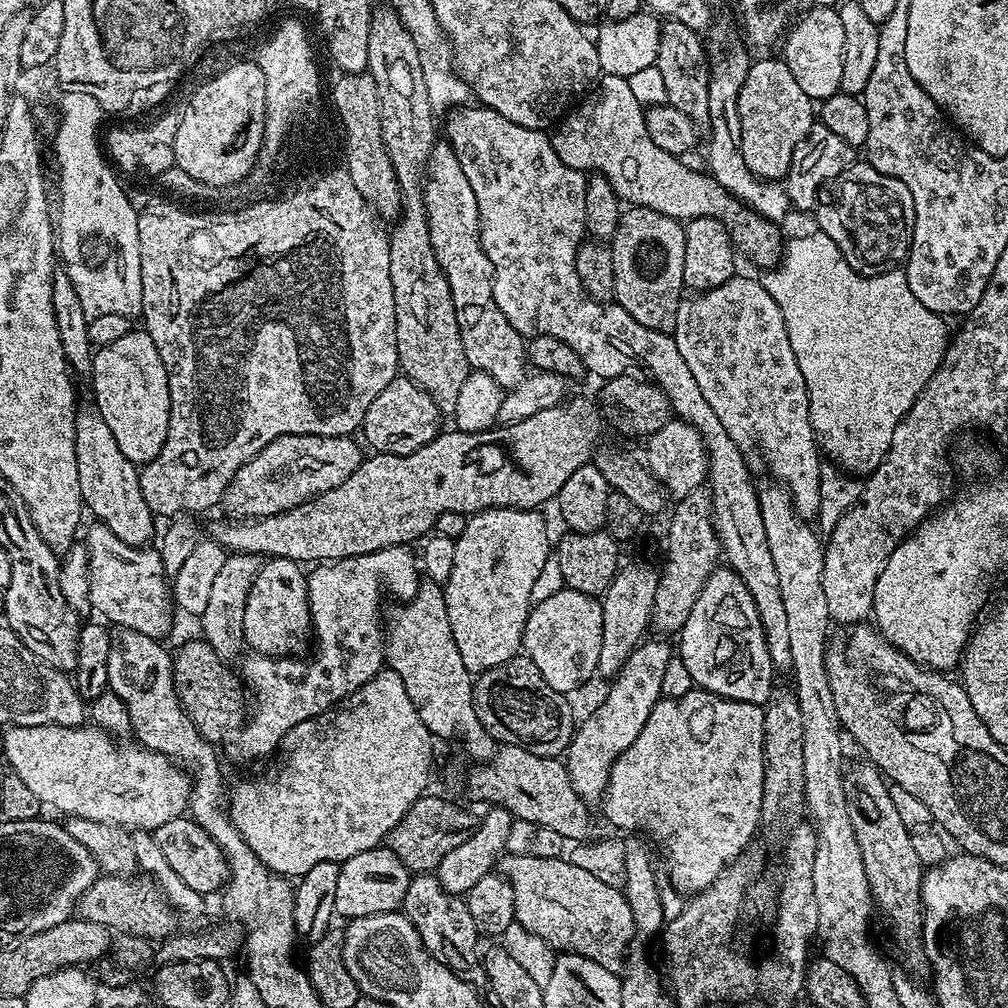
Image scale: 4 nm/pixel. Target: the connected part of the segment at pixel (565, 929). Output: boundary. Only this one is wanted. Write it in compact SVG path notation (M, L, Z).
M504 854L498 861L498 872L508 880L511 889L514 890L515 923L530 930L530 934L542 938L542 942L550 945L557 954L585 956L598 962L598 966L617 974L625 971L624 959L628 956L628 947L632 944L632 936L637 935L637 930L634 914L621 889L606 886L606 882L602 882L602 878L594 878L590 870L582 870L582 866L574 866L571 859L559 856L526 858Z

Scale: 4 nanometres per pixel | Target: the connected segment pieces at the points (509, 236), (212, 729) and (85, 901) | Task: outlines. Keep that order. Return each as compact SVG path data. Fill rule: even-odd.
M483 106L468 107L457 107L451 113L453 116L448 120L446 140L462 166L462 174L466 174L470 187L474 189L474 198L478 200L480 237L486 258L490 258L494 302L498 302L498 310L506 314L506 322L510 322L510 326L514 326L514 330L518 330L522 337L562 338L562 342L566 342L566 346L570 346L570 350L582 358L585 369L591 375L593 372L599 378L611 378L643 373L664 391L673 413L694 426L694 430L698 430L704 439L704 449L708 452L706 484L712 497L712 525L720 539L723 559L727 567L739 574L742 582L746 582L746 590L750 590L750 598L754 598L754 606L758 606L758 618L762 622L773 669L791 669L790 625L786 618L786 606L782 602L782 589L778 587L778 570L774 567L774 558L770 558L766 526L760 513L758 488L757 485L752 485L748 464L740 453L743 452L741 445L736 444L730 434L726 434L718 414L714 414L710 402L706 402L702 390L698 390L698 382L694 382L690 366L686 366L686 361L682 359L675 335L650 330L634 322L632 315L615 302L603 304L593 300L584 291L578 278L576 251L586 239L585 173L566 166L562 158L558 158L547 131L523 128L518 126L518 122L510 122L510 118L502 118L502 114Z
M203 638L188 640L174 652L172 673L176 697L197 734L209 742L217 742L227 732L235 733L246 720L246 692L241 677L227 667L231 668Z
M101 874L96 881L80 896L78 916L81 920L98 922L102 926L118 926L133 936L140 936L149 942L161 942L177 931L178 913L169 904L163 893L151 878L129 878Z

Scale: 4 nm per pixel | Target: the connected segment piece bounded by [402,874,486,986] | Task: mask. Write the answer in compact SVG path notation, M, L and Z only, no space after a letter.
M416 874L411 877L409 882L402 911L408 921L418 930L424 943L424 949L435 960L442 962L442 966L446 966L467 984L480 986L485 983L485 965L482 963L481 953L476 953L478 933L464 898L450 895L436 881L435 875Z

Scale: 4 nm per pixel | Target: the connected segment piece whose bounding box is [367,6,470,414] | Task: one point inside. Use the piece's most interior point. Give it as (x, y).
(429, 343)

